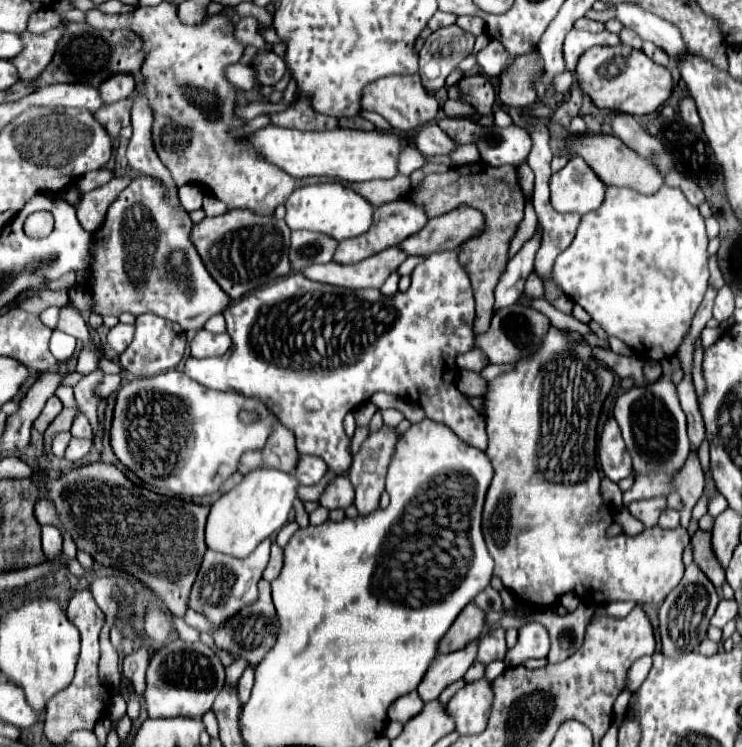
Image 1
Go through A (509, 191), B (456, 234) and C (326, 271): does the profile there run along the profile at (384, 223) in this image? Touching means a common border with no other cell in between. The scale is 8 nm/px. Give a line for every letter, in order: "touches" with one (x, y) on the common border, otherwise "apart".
A: touches (417, 205)
B: touches (414, 233)
C: touches (363, 258)

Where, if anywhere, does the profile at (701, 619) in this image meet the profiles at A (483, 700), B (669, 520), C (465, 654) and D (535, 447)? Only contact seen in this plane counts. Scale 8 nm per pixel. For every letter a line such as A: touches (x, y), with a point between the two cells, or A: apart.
A: apart
B: apart
C: apart
D: touches (674, 587)

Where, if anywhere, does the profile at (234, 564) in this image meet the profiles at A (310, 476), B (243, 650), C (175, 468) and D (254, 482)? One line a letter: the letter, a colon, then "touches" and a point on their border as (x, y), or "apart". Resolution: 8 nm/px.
A: apart
B: touches (231, 616)
C: apart
D: touches (235, 556)

